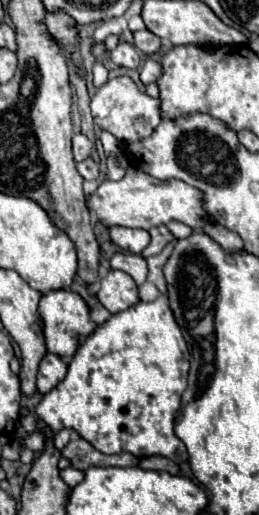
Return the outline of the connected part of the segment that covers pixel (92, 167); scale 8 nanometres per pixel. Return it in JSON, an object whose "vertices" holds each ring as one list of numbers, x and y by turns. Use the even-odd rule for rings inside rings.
{"vertices":[[86,158,86,160,78,162,76,168,78,168,78,172,80,172,80,176,82,176,84,180,96,180,98,174,100,174,98,164,96,164,92,158]]}

